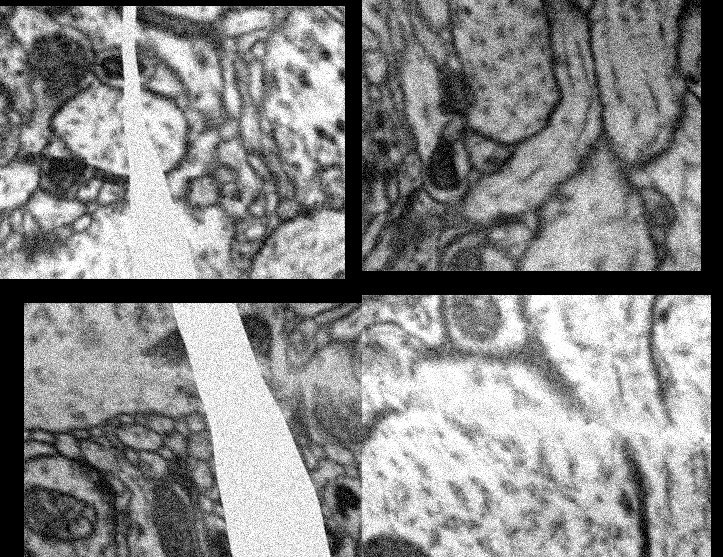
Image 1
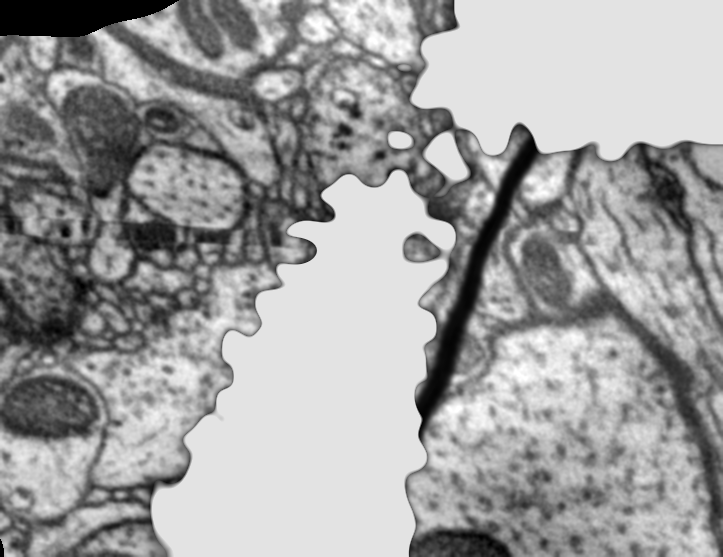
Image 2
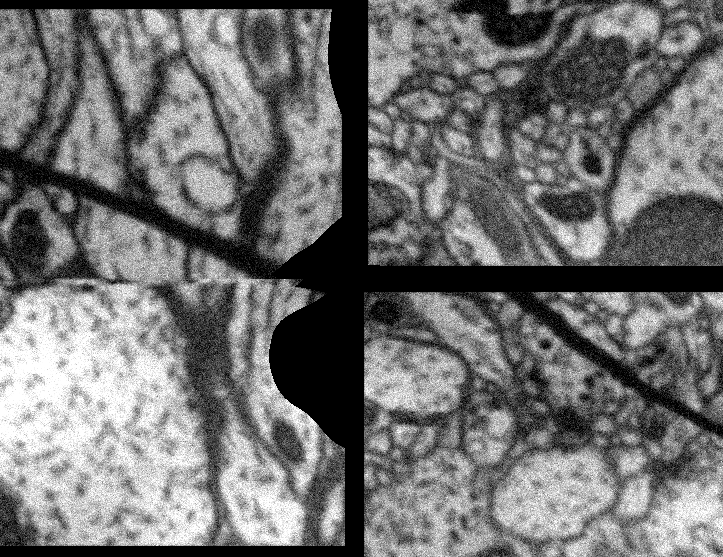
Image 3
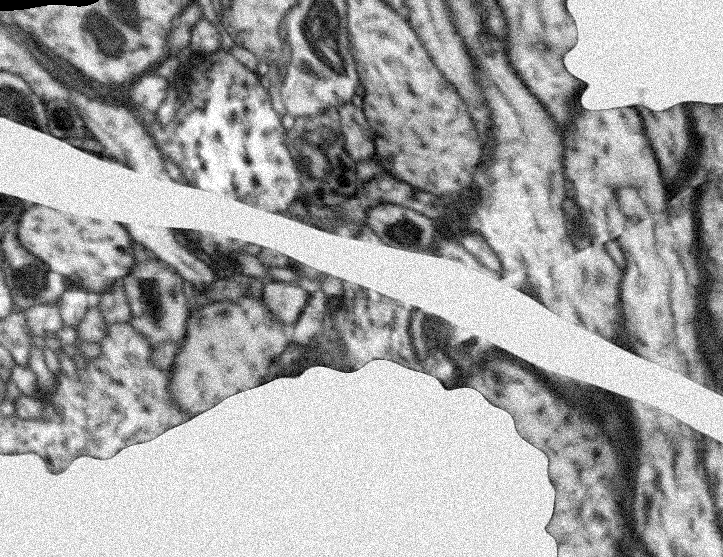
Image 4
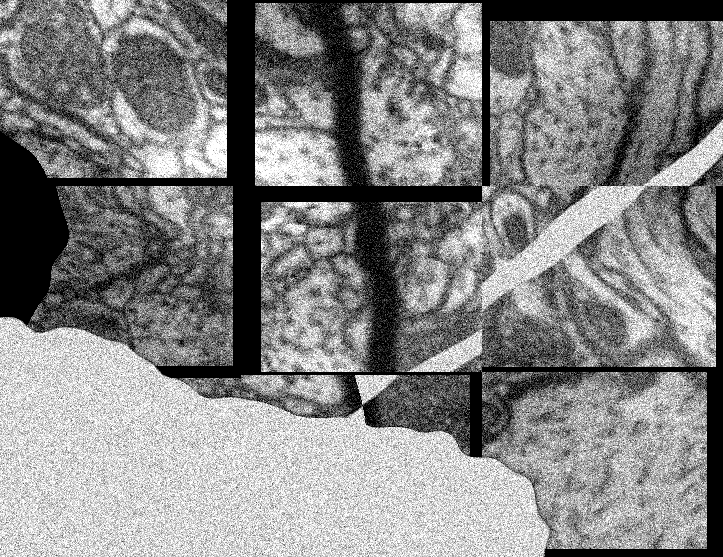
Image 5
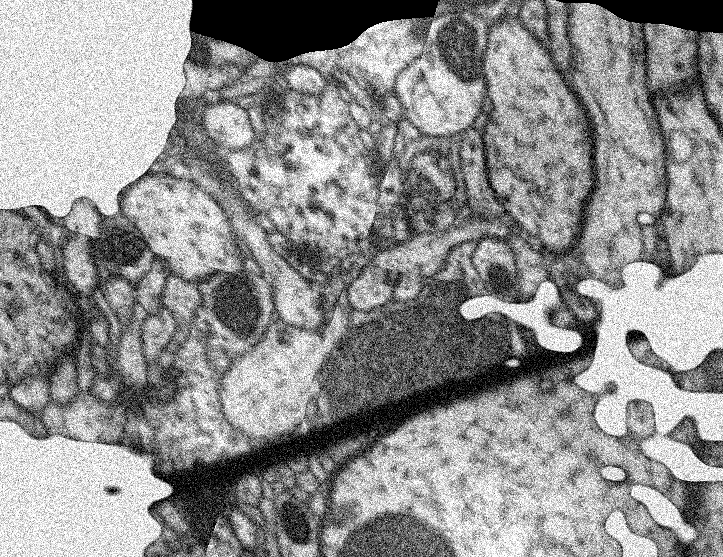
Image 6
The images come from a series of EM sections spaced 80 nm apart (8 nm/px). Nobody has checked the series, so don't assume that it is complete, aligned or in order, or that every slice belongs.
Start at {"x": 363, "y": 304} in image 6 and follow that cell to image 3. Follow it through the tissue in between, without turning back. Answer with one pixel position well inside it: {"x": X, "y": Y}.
{"x": 629, "y": 461}

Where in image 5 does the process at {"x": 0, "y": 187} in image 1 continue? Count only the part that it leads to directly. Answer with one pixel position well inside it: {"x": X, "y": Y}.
{"x": 170, "y": 202}

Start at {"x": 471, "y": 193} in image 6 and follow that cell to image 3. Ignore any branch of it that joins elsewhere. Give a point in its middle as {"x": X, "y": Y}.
{"x": 698, "y": 343}

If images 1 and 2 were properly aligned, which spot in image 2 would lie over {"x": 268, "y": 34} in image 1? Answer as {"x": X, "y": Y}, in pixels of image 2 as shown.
{"x": 308, "y": 95}

